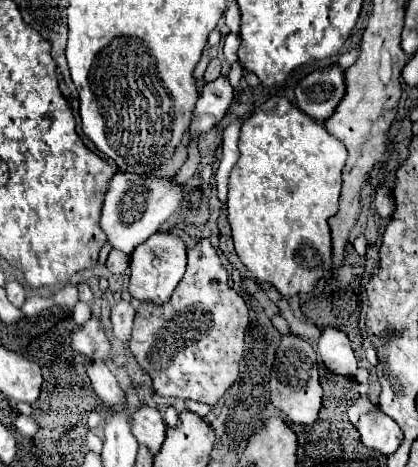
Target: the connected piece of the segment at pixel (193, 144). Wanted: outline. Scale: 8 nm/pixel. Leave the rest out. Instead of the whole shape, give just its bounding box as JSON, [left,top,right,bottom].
[173,140,201,186]

